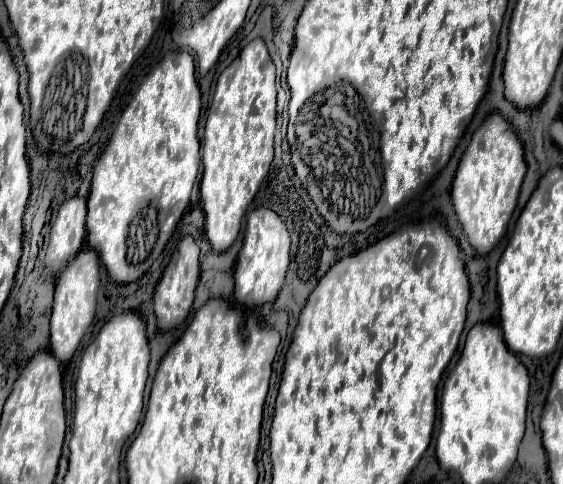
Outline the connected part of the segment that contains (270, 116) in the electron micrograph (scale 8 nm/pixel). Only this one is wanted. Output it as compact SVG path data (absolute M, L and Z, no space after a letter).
M262 39L250 41L218 77L204 127L204 173L200 181L200 199L206 215L204 233L214 251L226 251L236 241L242 217L270 169L276 129L274 77L274 63Z

